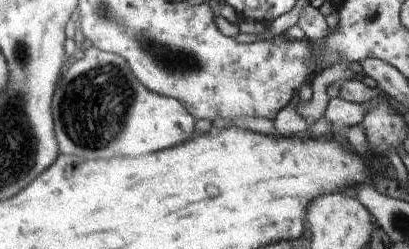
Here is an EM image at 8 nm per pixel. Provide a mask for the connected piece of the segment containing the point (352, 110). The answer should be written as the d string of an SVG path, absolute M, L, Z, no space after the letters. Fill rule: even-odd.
M332 97L325 109L325 120L332 124L333 132L342 132L353 125L360 125L365 118L367 104L350 103L341 97Z

